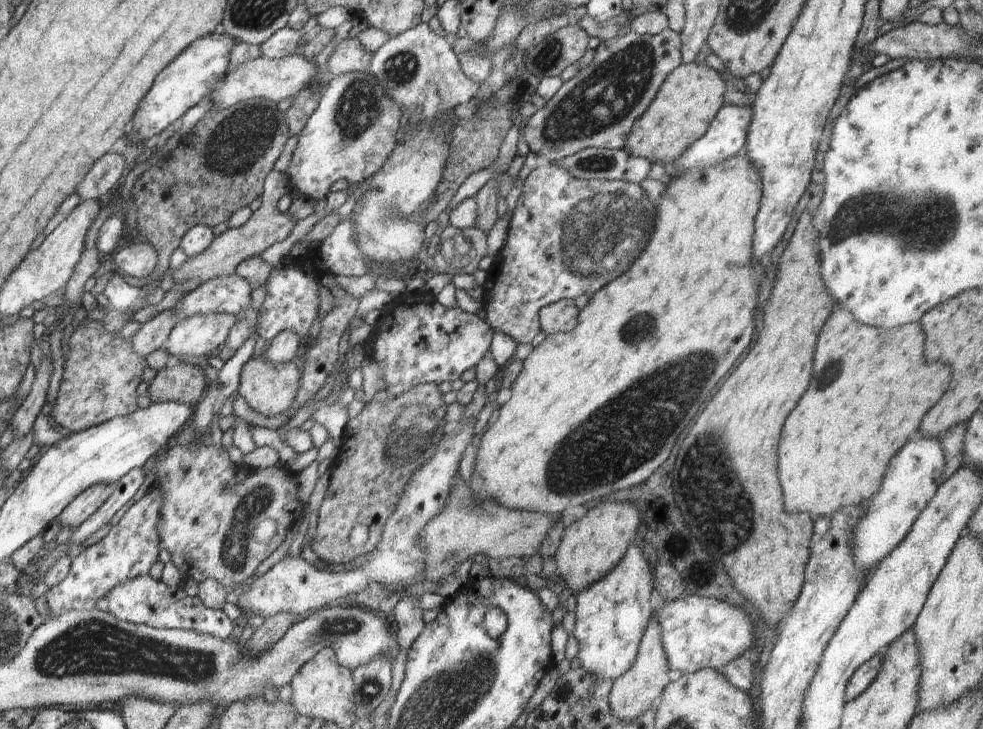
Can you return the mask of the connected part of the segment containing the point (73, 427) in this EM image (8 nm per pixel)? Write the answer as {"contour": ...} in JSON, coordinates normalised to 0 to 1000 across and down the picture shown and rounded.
{"contour":[[[85,438],[69,466],[69,483],[64,499],[63,524],[53,565],[55,576],[63,587],[76,594],[104,582],[116,572],[134,568],[141,560],[138,553],[140,545],[138,532],[145,523],[143,516],[149,503],[148,490],[140,488],[136,483],[133,464],[125,464],[122,455],[109,454],[106,443],[102,440]]]}

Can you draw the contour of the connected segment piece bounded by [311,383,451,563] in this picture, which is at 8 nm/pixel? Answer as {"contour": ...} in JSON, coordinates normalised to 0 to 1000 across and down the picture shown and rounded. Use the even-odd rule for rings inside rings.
{"contour":[[[439,525],[422,529],[406,542],[397,540],[391,534],[385,536],[368,564],[352,580],[349,604],[342,616],[340,635],[336,643],[335,665],[325,697],[321,735],[316,743],[316,753],[327,768],[332,772],[352,772],[363,763],[378,757],[384,750],[391,720],[403,700],[416,656],[422,645],[439,628],[450,599],[459,586],[452,576],[455,554],[451,550],[451,543],[446,528]],[[363,719],[374,722],[375,737],[371,746],[361,750],[356,746],[354,738]]]}

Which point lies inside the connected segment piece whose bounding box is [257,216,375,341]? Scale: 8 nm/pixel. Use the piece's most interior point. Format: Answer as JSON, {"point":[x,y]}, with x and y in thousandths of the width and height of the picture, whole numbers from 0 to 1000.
{"point":[297,413]}

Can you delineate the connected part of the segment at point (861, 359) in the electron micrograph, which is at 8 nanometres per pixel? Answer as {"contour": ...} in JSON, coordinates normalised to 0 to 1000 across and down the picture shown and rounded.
{"contour":[[[849,422],[834,451],[828,486],[828,519],[812,557],[800,573],[793,601],[791,639],[800,702],[842,708],[860,694],[884,689],[896,668],[905,628],[934,590],[940,568],[958,546],[966,505],[940,494],[940,458],[934,444],[906,451],[877,444],[859,422]]]}

